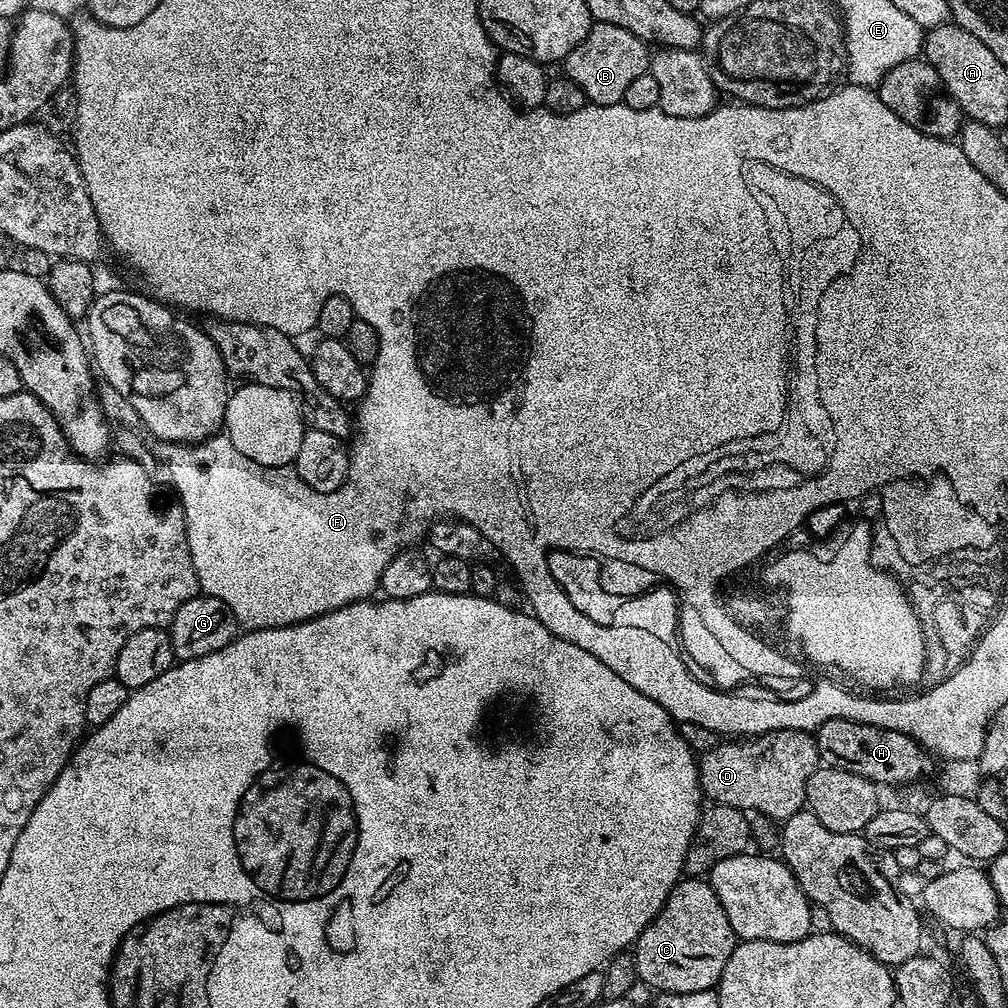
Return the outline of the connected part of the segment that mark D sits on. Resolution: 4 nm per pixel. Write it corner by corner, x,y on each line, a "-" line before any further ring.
783,728
751,738
728,738
698,756
700,790
712,804
753,808
772,820
789,820
806,804
806,782
820,764
812,732

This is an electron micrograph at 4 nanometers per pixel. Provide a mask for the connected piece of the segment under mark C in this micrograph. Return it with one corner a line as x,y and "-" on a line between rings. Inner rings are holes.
684,878
674,886
660,913
648,923
646,930
642,930
636,940
636,975
657,993
706,992
719,985
722,970
726,970
726,962
730,962
730,954
737,943
730,918
726,918
726,910
722,910
722,902
718,902
718,894
714,894
711,883
704,878

